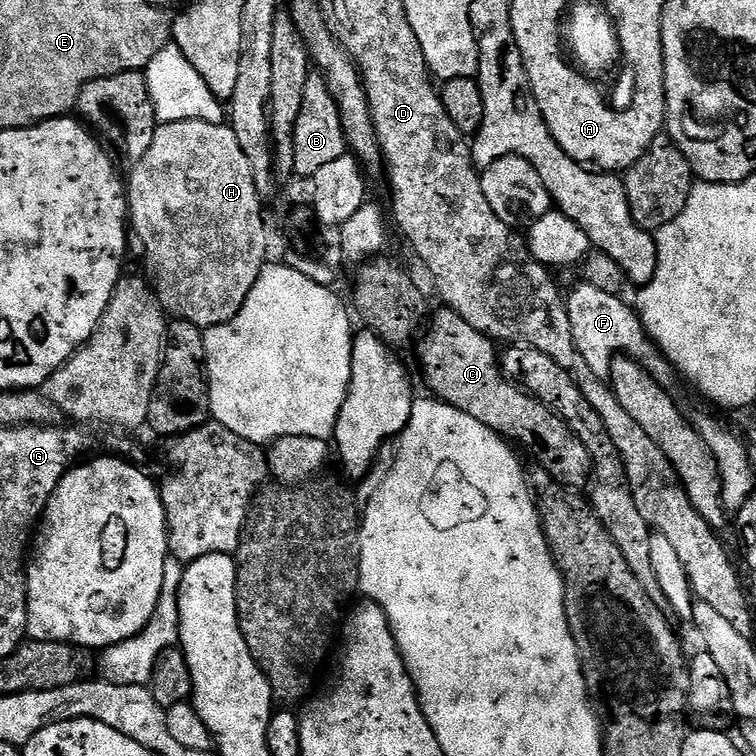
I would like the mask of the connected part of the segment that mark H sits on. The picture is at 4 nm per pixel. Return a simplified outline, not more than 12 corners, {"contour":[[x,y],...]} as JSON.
{"contour":[[227,123],[160,124],[126,176],[169,317],[242,310],[268,232]]}

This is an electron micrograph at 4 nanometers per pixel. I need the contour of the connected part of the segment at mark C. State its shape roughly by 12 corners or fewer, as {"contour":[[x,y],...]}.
{"contour":[[457,312],[415,345],[435,399],[521,444],[565,488],[587,443],[500,370]]}

